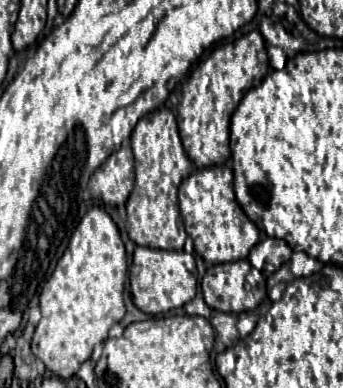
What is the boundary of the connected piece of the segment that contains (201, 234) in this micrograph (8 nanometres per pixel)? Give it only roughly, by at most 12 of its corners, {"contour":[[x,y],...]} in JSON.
{"contour":[[210,166],[180,184],[194,252],[248,258],[258,228],[236,202],[232,170]]}

